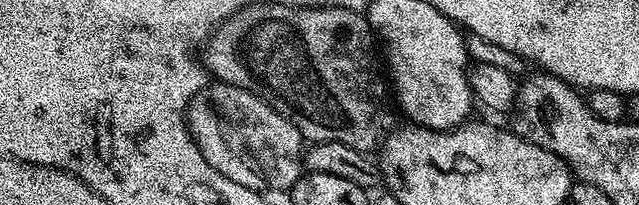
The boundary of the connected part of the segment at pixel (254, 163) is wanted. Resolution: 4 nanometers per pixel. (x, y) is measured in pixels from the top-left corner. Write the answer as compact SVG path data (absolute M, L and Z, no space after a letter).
M208 83L186 107L186 127L189 129L200 155L208 159L220 175L228 175L240 187L266 189L293 189L303 176L304 138L291 121L270 104L235 85Z

